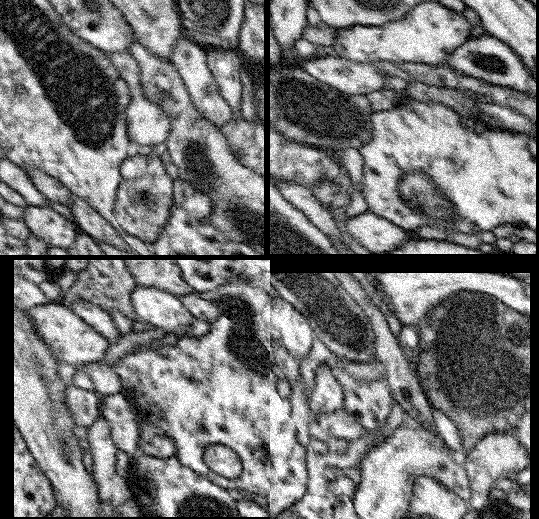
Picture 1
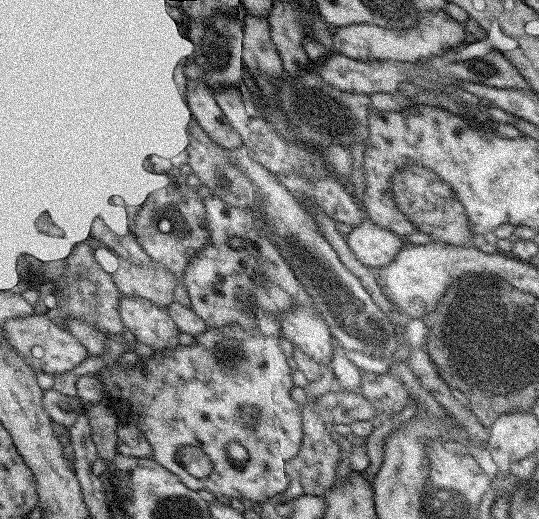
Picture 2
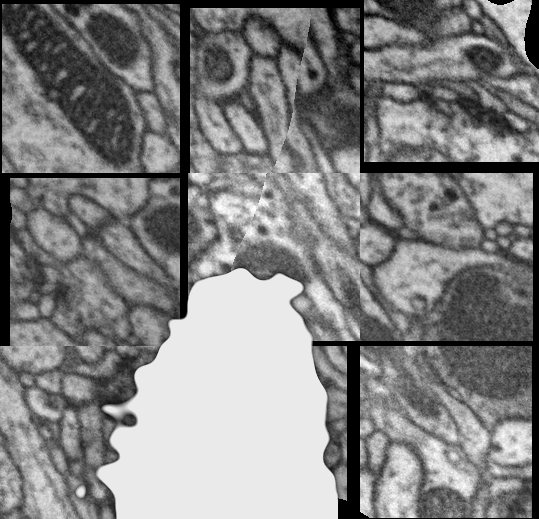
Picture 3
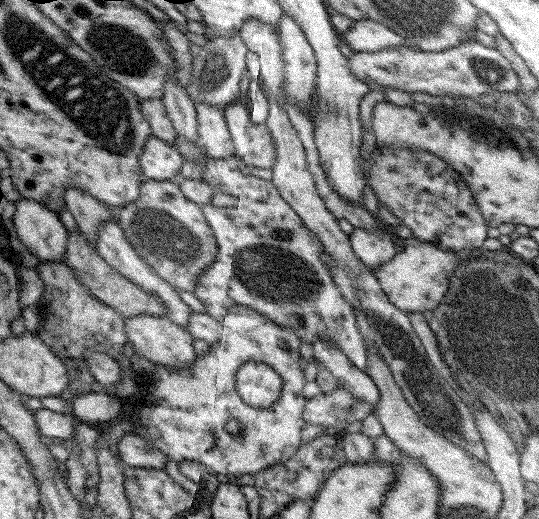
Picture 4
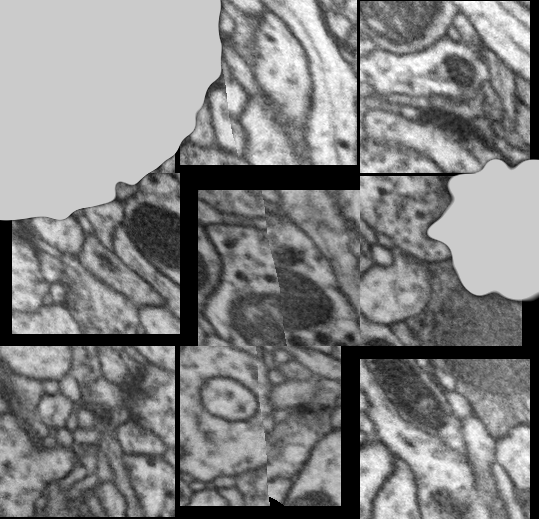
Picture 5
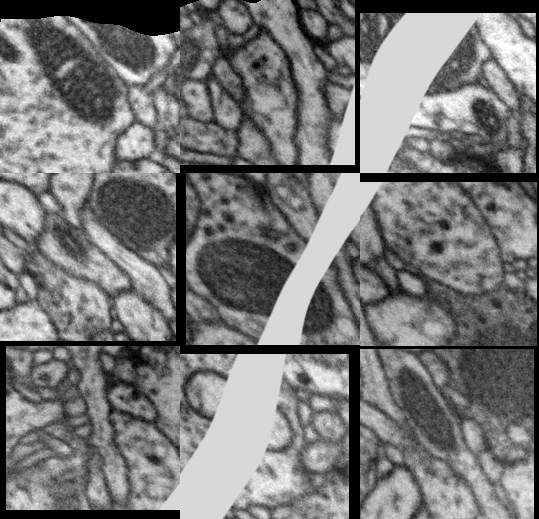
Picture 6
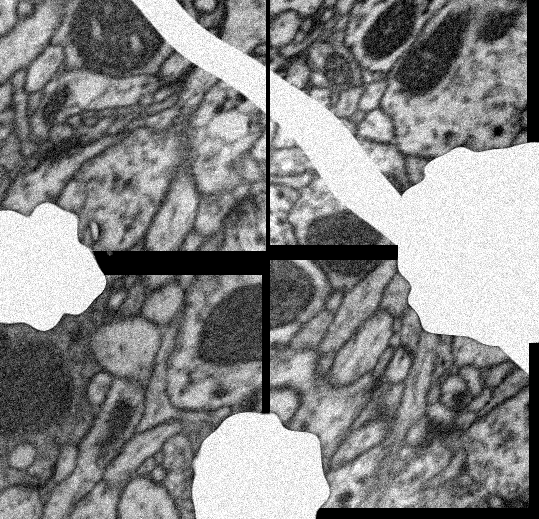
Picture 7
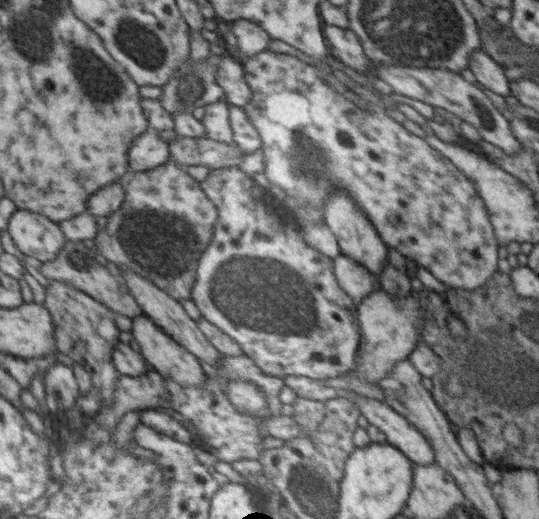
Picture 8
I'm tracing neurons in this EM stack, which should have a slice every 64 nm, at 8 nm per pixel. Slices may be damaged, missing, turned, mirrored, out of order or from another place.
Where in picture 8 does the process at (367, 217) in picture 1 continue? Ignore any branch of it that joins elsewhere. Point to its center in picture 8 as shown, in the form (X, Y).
(357, 281)

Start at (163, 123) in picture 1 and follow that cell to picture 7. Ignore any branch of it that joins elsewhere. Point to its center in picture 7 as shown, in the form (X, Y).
(377, 127)

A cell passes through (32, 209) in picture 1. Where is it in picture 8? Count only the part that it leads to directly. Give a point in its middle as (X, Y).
(38, 235)

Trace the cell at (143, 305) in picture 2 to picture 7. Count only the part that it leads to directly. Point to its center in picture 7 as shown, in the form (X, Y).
(362, 355)

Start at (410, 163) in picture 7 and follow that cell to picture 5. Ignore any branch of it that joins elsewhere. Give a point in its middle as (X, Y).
(105, 214)

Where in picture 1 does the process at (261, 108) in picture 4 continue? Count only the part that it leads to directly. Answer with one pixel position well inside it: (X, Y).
(225, 66)

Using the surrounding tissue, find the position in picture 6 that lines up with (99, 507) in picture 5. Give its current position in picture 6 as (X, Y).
(74, 457)

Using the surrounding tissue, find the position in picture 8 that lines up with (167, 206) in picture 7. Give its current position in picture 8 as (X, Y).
(357, 206)

